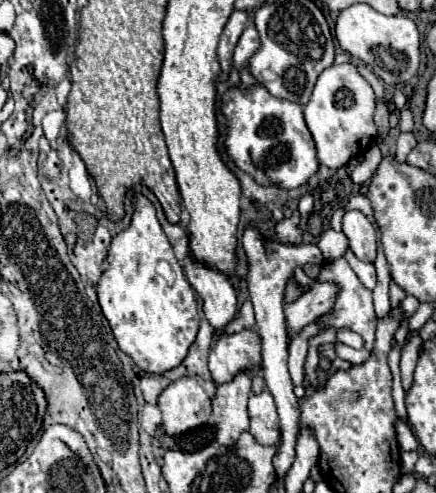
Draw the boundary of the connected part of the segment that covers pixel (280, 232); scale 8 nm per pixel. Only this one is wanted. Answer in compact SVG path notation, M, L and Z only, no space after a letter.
M294 210L294 214L290 218L284 218L282 222L278 222L276 236L278 236L280 242L284 242L284 244L298 244L302 240L302 234L298 230L298 220L300 220L300 214Z

